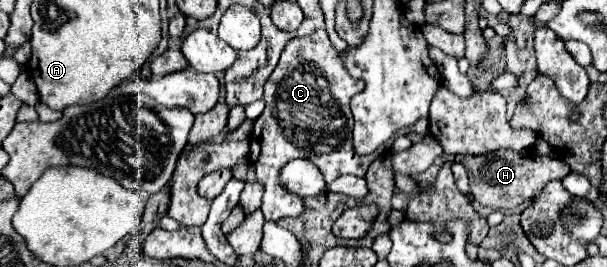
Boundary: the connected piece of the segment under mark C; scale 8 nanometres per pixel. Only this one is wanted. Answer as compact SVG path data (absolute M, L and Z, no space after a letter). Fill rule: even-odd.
M316 30L316 40L312 36L296 36L286 44L276 70L264 84L266 110L254 122L250 144L256 178L266 188L262 198L262 212L266 220L276 222L278 218L298 216L302 212L302 198L288 194L278 182L280 168L292 158L310 158L322 170L326 182L336 180L340 174L366 174L370 162L366 156L354 154L350 134L350 98L358 94L362 86L362 80L354 80L342 68L338 52L330 44L326 30ZM254 134L260 138L260 146L256 146Z

